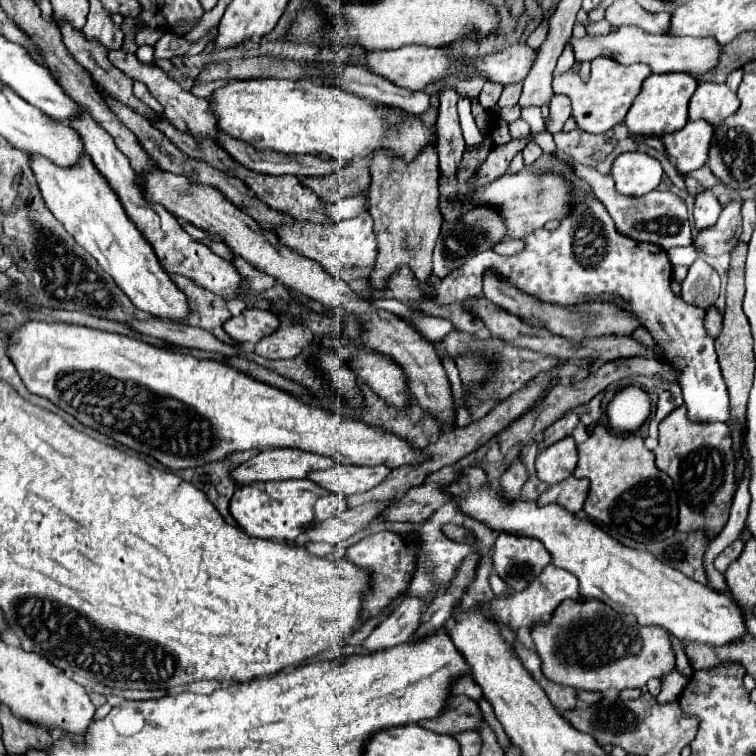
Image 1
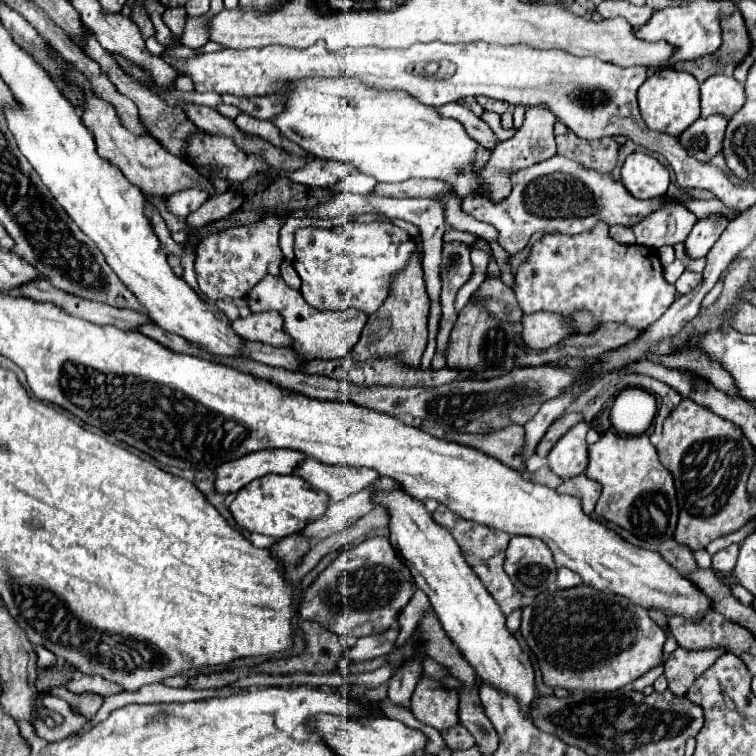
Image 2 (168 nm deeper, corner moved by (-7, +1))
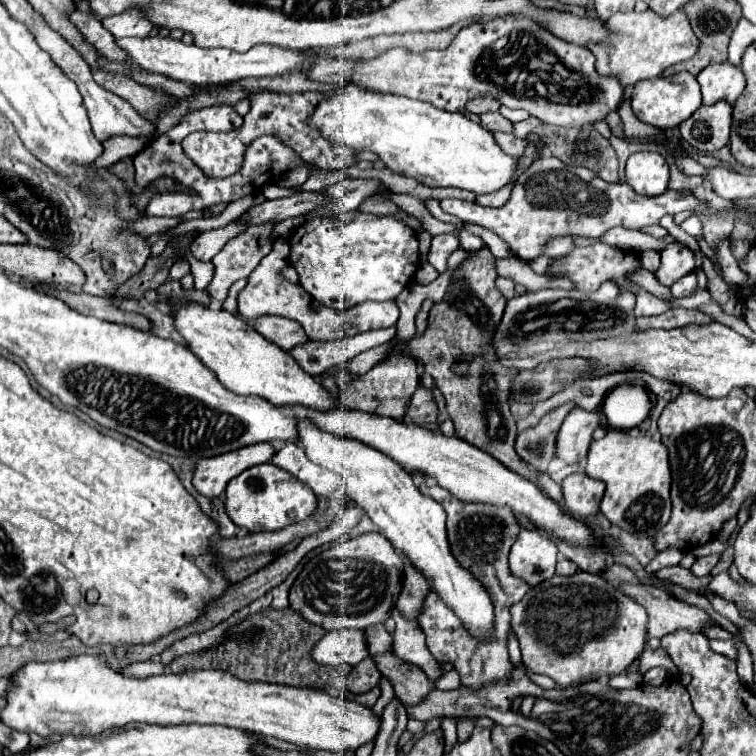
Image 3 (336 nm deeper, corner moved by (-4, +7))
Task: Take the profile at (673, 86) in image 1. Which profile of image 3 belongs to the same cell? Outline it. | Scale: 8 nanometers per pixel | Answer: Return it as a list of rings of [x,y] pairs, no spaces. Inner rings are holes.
[[[675,74],[669,78],[651,78],[651,80],[641,80],[633,86],[633,94],[631,94],[631,104],[633,104],[633,112],[635,116],[645,122],[651,124],[655,128],[667,130],[667,128],[675,128],[679,126],[683,120],[687,120],[699,106],[701,106],[701,92],[699,92],[699,82],[693,74]]]

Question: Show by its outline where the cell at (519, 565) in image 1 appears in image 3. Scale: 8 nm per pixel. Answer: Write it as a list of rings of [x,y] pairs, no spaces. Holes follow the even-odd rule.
[[[521,530],[517,542],[511,548],[509,568],[511,572],[525,580],[529,586],[549,580],[555,574],[557,546],[535,530]]]

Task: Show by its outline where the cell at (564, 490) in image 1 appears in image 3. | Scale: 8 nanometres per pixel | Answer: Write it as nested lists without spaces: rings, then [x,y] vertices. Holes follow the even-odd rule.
[[[585,472],[571,474],[563,480],[563,498],[569,510],[581,518],[599,512],[601,498],[605,494],[605,484],[601,480],[589,478]]]

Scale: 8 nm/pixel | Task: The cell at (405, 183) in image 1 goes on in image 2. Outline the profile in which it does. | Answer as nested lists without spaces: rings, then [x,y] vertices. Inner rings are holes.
[[[414,252],[408,264],[392,278],[390,294],[384,304],[368,316],[368,322],[362,330],[358,344],[352,348],[352,356],[356,360],[366,360],[370,356],[388,356],[388,354],[402,354],[404,362],[418,366],[422,352],[428,340],[428,312],[430,312],[430,298],[424,284],[424,268],[422,256]]]

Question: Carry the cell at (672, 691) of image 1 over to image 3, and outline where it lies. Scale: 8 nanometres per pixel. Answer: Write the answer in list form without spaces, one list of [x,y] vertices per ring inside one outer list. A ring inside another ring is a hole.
[[[711,640],[711,650],[731,660],[737,660],[737,646],[733,640]]]

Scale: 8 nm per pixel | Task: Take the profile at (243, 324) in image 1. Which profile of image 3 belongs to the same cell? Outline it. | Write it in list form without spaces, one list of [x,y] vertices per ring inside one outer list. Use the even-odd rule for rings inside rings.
[[[273,316],[255,318],[255,320],[249,320],[249,326],[255,328],[261,336],[271,340],[273,344],[277,344],[279,348],[283,348],[285,352],[291,352],[295,346],[305,344],[309,340],[301,324],[287,318],[273,318]]]

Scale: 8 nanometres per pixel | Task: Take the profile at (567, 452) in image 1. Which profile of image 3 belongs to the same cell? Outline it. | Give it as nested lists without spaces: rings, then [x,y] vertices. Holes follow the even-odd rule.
[[[573,408],[557,436],[557,458],[565,464],[579,464],[587,458],[593,432],[599,426],[599,412],[587,412],[583,408]]]

